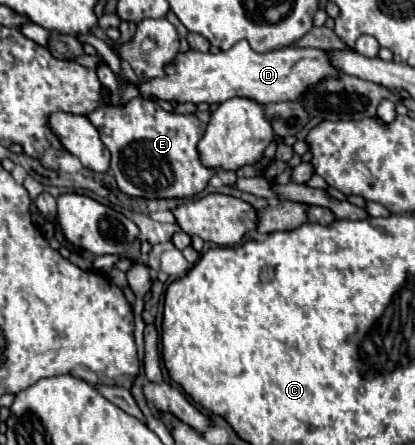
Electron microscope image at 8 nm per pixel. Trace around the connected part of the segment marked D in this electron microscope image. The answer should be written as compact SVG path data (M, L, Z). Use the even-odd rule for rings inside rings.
M239 40L233 48L229 48L229 50L223 50L223 52L217 52L217 54L213 54L213 52L197 52L197 50L189 50L189 52L179 52L169 64L165 64L163 66L163 78L153 78L153 80L145 80L145 82L141 82L141 80L137 80L137 76L135 76L135 72L133 72L133 68L131 68L131 64L125 60L125 58L121 58L119 54L117 54L117 58L119 58L119 64L121 64L121 72L117 74L117 82L119 82L119 88L121 86L135 86L137 90L139 90L139 96L141 98L145 98L145 100L163 100L163 102L191 102L191 104L203 104L203 102L207 102L207 104L221 104L221 102L225 102L225 100L229 100L229 98L251 98L251 100L257 100L259 104L269 104L269 102L283 102L283 100L297 100L303 92L307 92L315 82L319 82L319 80L323 80L323 78L327 78L327 76L337 76L339 72L331 66L331 62L329 62L329 58L327 58L327 52L325 50L315 50L315 48L283 48L283 50L277 50L277 52L265 52L265 54L259 54L259 52L255 52L251 46L249 46L249 42L247 40Z

